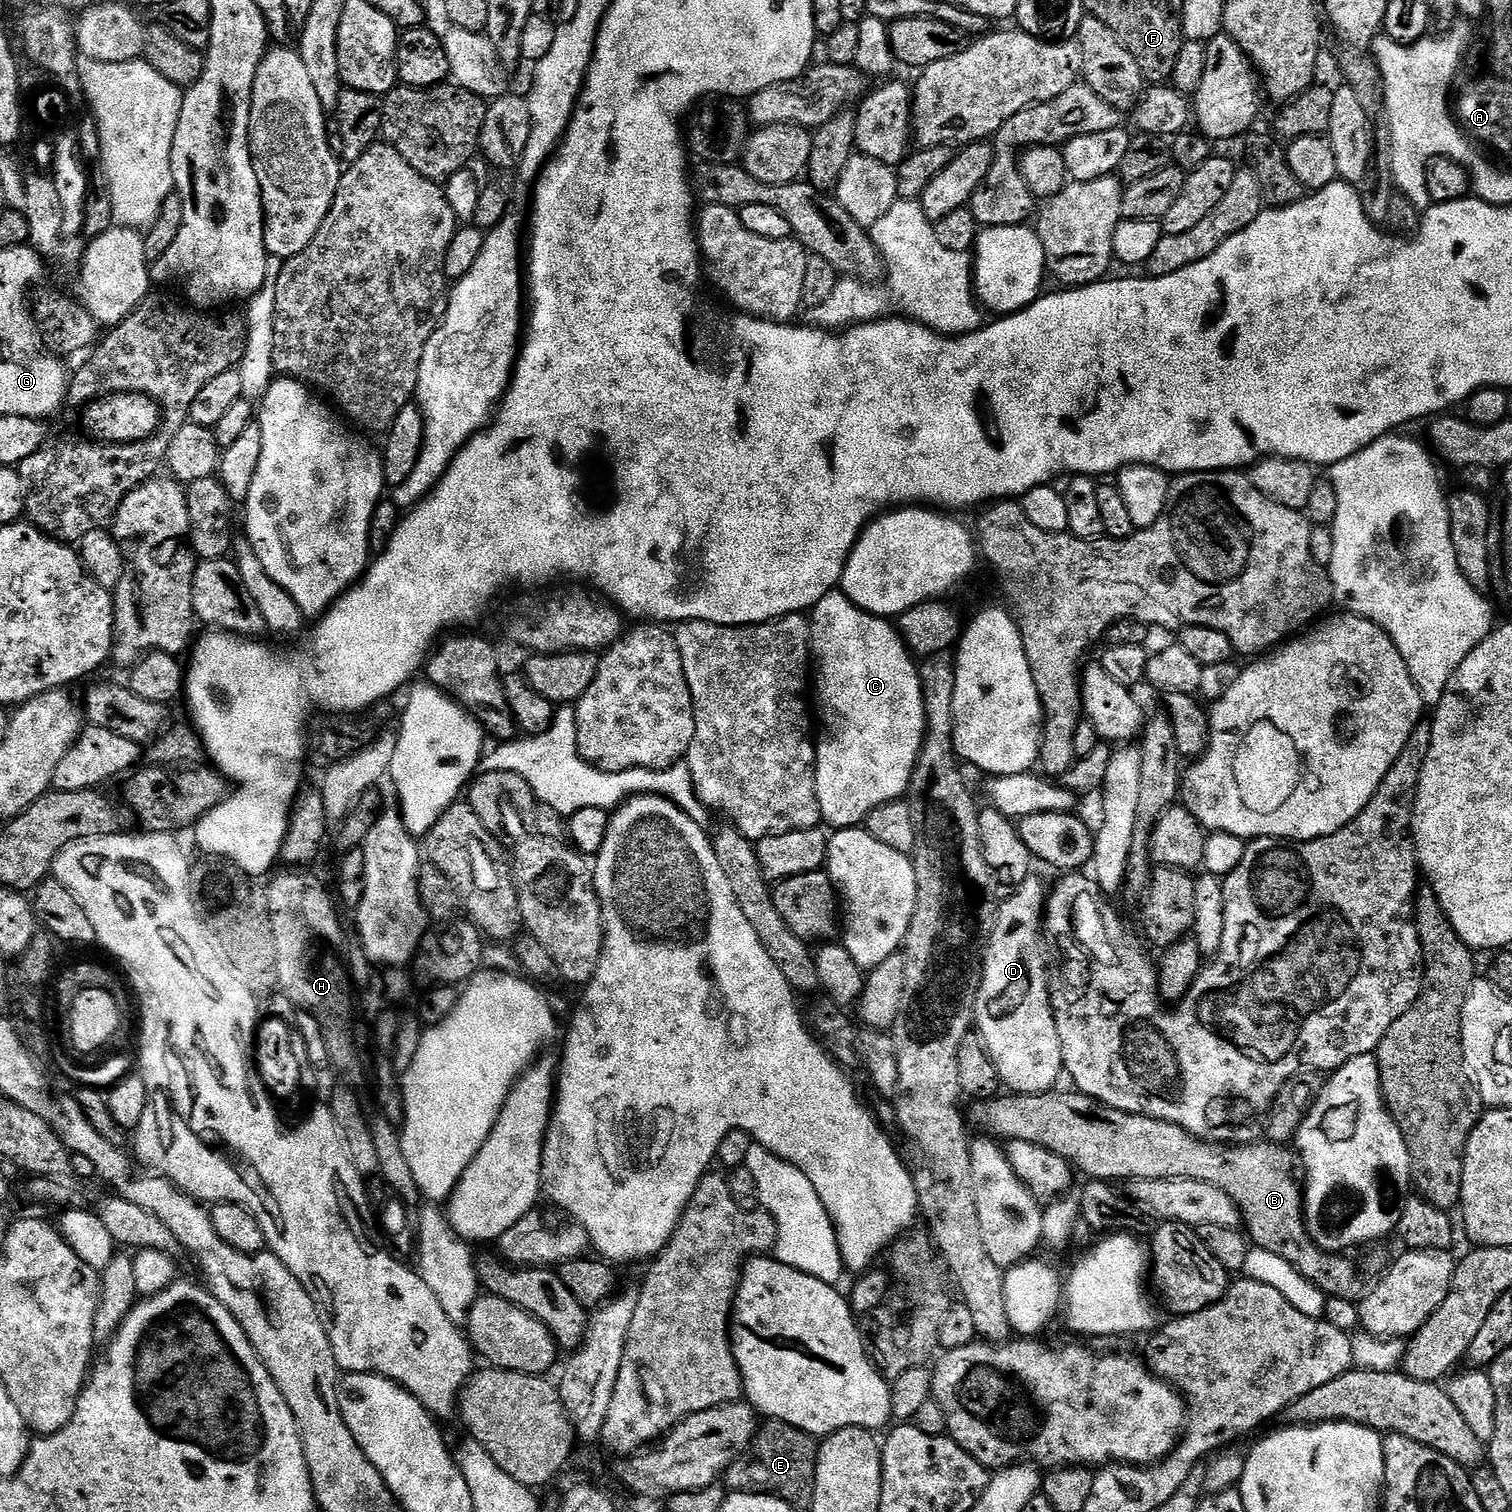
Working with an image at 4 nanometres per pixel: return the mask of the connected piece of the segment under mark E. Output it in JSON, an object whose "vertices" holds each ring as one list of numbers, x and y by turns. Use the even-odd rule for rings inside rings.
{"vertices":[[765,1419,759,1425,750,1455,733,1462,722,1480,732,1492,757,1492,763,1496,776,1496,792,1505,793,1509,808,1510,814,1498,819,1453,817,1437,781,1420]]}

